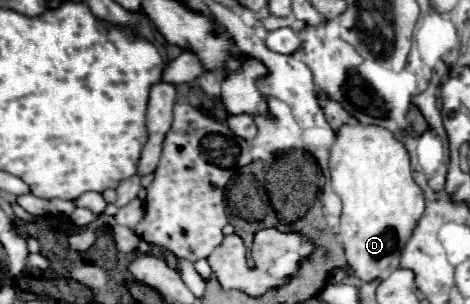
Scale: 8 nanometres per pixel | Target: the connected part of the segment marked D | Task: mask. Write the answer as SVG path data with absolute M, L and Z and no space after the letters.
M342 125L330 149L330 179L344 205L340 237L348 267L362 281L384 279L388 269L400 263L402 249L424 213L424 195L412 179L404 143L378 125Z

